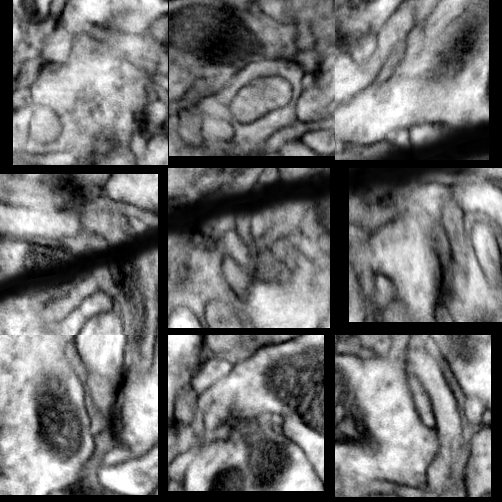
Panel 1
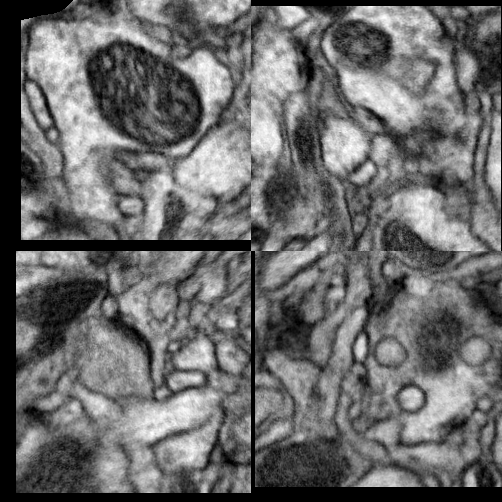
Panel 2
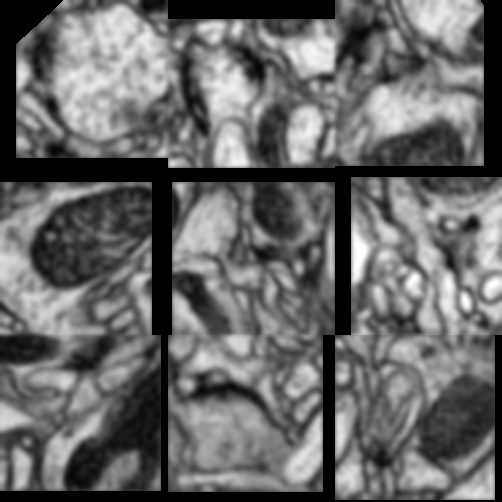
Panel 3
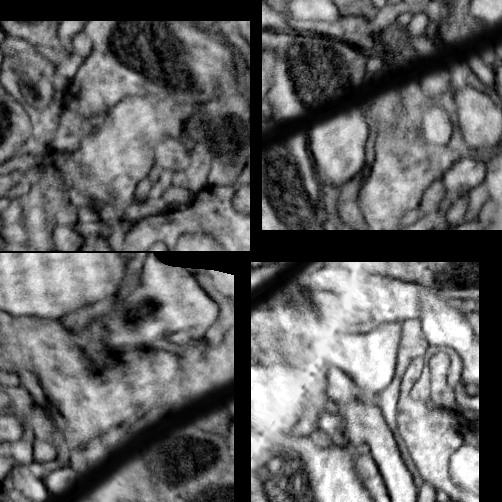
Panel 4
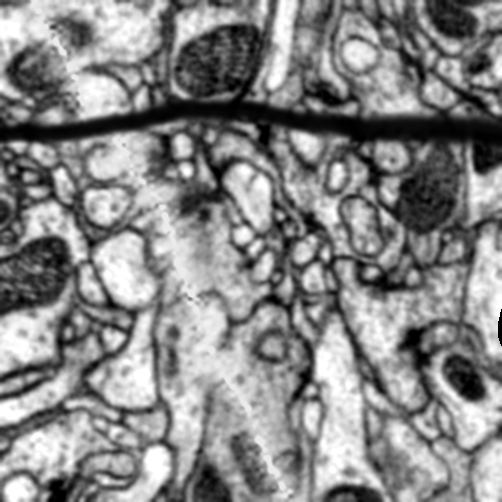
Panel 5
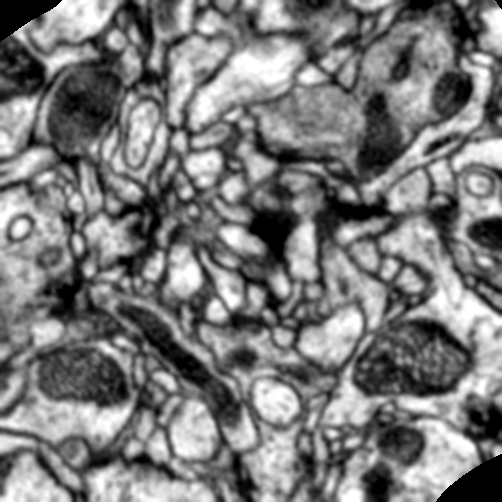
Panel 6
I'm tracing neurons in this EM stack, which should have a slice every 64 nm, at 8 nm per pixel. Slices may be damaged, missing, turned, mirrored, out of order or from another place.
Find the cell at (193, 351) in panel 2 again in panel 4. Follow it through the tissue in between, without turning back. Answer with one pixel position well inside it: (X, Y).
(24, 481)

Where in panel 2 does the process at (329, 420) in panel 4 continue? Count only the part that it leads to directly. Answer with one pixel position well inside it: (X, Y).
(149, 160)

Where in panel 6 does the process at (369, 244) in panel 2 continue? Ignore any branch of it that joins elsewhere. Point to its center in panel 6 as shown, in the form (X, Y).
(163, 378)

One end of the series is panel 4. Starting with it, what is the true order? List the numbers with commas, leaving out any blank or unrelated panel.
4, 5, 1, 6, 2, 3

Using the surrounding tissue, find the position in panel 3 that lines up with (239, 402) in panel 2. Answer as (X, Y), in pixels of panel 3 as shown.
(363, 406)

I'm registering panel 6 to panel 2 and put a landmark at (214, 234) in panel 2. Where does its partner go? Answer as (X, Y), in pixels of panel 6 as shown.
(294, 289)

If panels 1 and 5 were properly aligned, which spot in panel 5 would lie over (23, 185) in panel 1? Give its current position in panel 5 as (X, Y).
(310, 45)

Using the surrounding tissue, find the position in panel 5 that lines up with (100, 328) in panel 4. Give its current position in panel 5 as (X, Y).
(451, 352)

